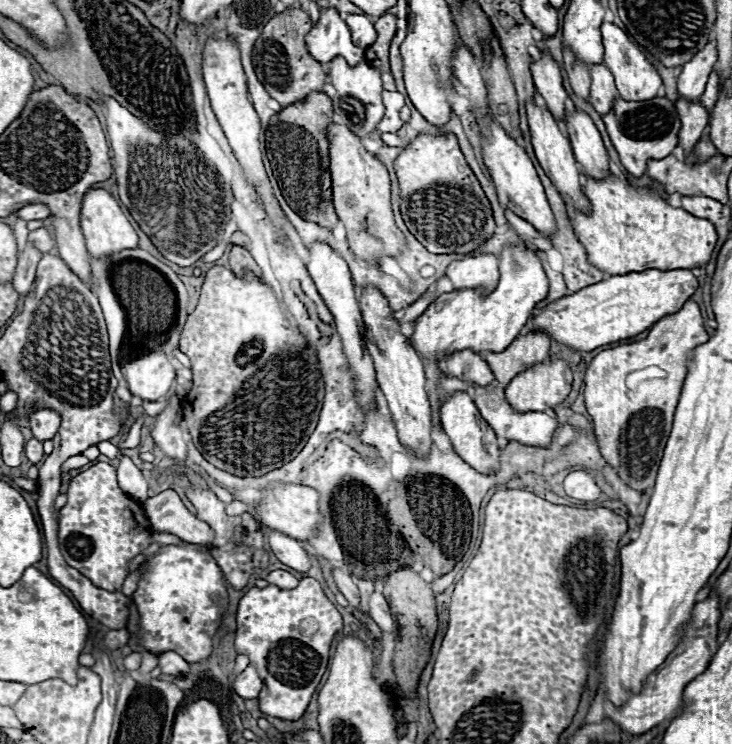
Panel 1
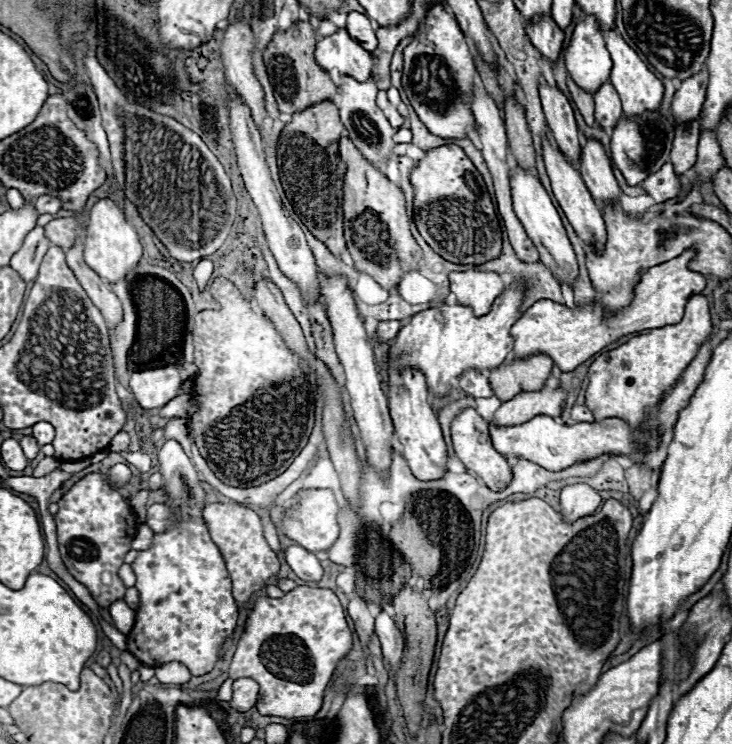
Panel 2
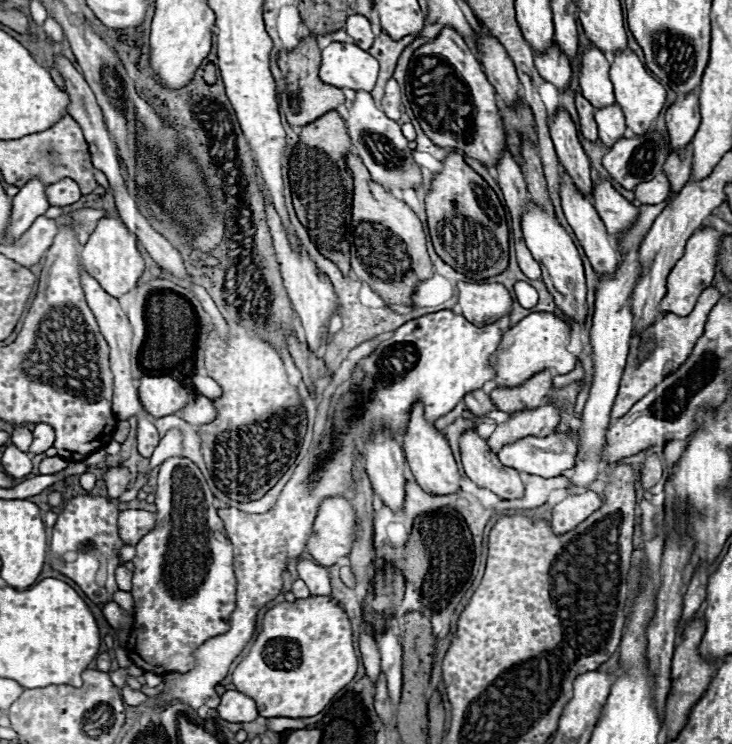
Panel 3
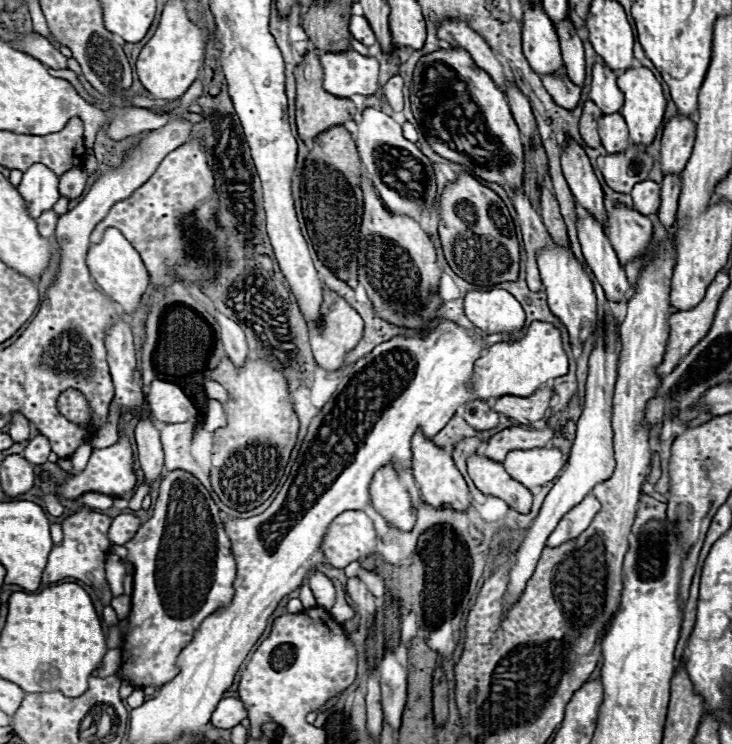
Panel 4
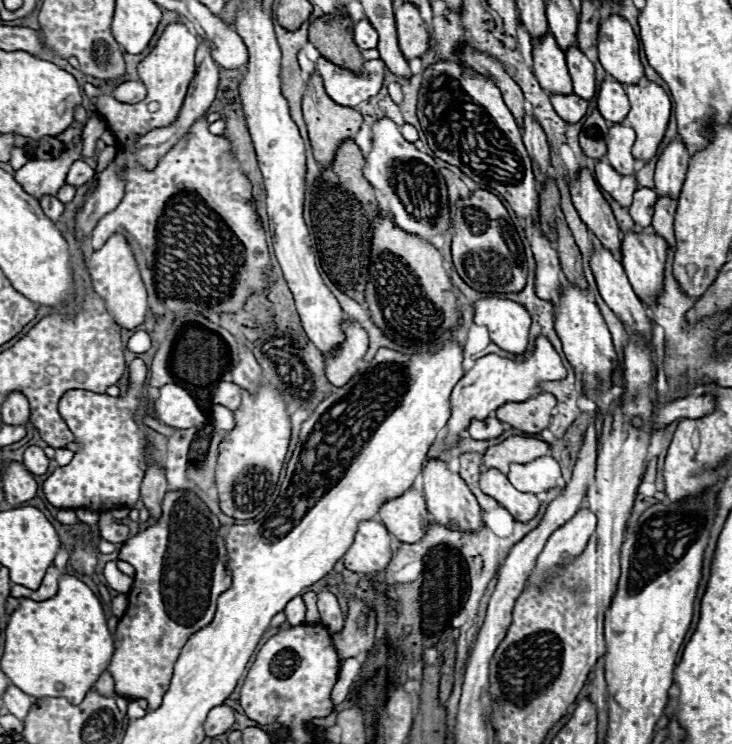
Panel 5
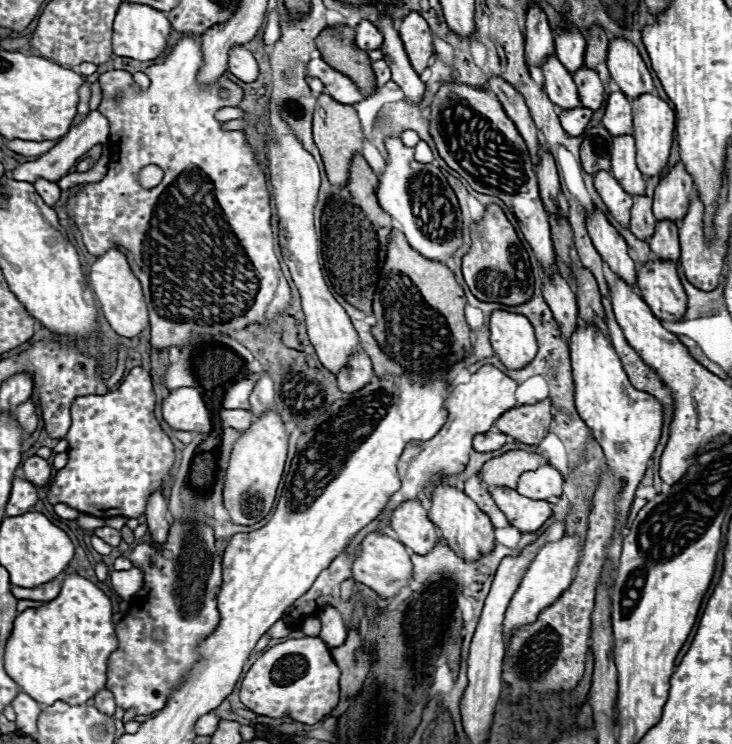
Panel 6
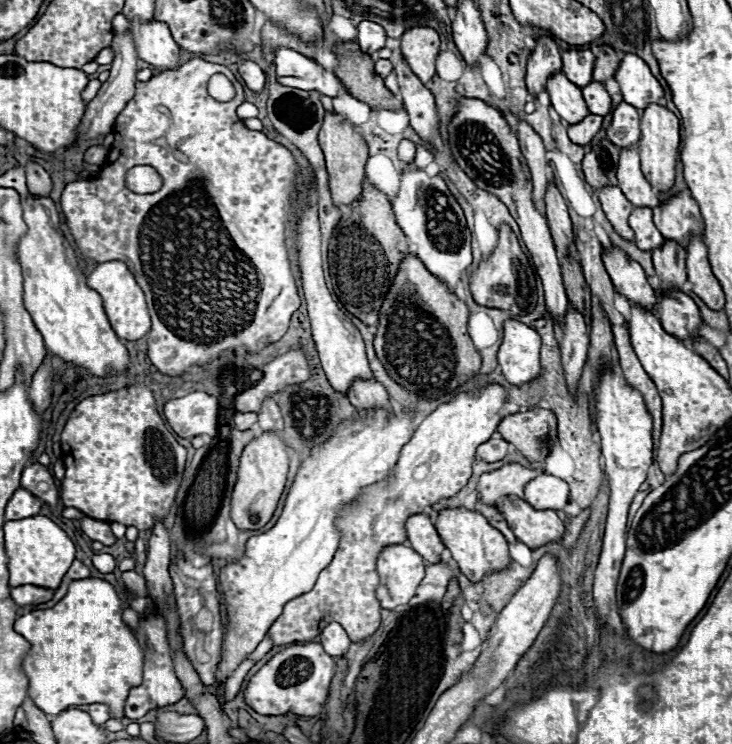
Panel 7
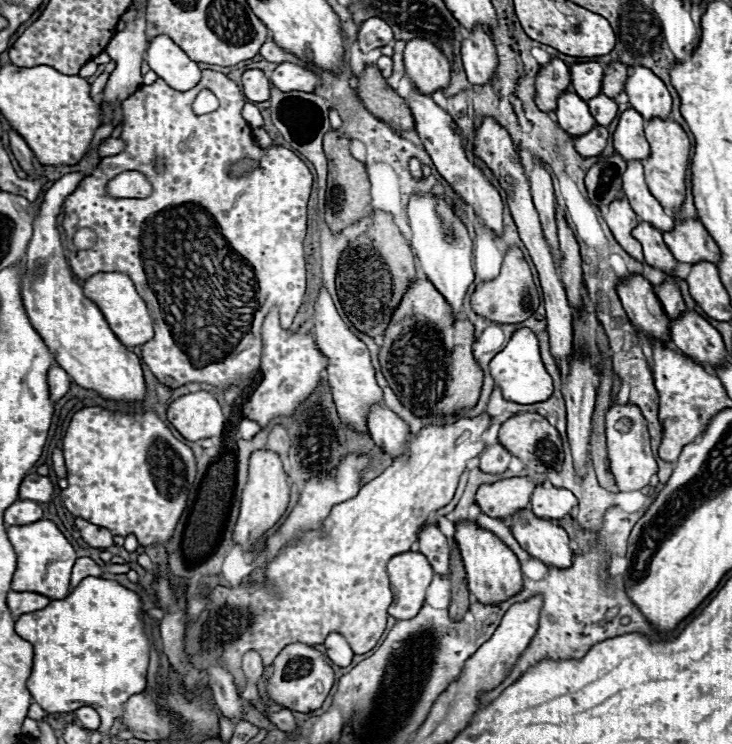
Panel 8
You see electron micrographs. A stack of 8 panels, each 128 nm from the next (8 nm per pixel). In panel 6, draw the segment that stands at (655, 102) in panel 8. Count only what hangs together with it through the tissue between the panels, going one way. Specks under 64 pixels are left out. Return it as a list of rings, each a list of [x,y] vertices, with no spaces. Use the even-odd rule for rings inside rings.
[[[614,38],[608,48],[608,70],[612,80],[620,86],[628,100],[636,100],[642,94],[654,94],[654,82],[650,70],[640,58],[638,50],[622,40]]]

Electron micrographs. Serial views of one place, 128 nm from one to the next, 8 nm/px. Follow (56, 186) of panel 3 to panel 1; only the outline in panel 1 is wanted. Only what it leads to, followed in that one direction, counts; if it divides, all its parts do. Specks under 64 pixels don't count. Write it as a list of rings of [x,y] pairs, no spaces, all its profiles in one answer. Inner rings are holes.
[[[28,204],[28,206],[20,208],[16,214],[28,222],[28,220],[44,220],[44,218],[48,218],[50,210],[44,204]]]

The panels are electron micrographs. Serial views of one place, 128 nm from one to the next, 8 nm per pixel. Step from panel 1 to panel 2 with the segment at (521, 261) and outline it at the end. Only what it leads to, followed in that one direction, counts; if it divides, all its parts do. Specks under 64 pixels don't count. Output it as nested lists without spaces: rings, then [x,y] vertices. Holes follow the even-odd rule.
[[[516,280],[512,286],[504,288],[502,296],[494,300],[492,310],[480,318],[472,316],[470,308],[460,304],[442,304],[440,308],[414,314],[390,342],[388,368],[396,372],[416,368],[426,376],[430,398],[450,396],[462,374],[470,370],[488,374],[508,358],[514,346],[514,338],[510,338],[510,326],[514,326],[514,322],[520,318],[518,306],[528,288],[530,284],[526,280]]]

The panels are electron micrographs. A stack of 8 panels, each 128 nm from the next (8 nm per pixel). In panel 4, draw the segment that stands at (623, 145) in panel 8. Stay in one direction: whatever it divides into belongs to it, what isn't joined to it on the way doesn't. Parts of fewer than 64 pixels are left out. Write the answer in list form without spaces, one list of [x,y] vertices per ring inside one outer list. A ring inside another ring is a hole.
[[[596,62],[592,68],[592,82],[588,96],[604,114],[616,114],[624,106],[624,94],[618,88],[616,74],[602,62]]]

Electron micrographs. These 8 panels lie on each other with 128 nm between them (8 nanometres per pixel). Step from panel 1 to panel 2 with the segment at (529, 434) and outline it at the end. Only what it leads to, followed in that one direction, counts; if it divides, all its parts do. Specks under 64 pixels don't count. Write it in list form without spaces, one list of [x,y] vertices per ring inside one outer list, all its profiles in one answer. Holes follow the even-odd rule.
[[[536,416],[522,426],[496,428],[494,424],[490,424],[490,436],[492,436],[494,448],[502,456],[524,458],[552,472],[564,470],[582,460],[600,458],[604,454],[608,456],[632,454],[638,450],[638,442],[632,436],[632,428],[624,420],[618,420],[618,418],[604,418],[598,422],[580,422],[580,424],[568,426],[550,416]]]

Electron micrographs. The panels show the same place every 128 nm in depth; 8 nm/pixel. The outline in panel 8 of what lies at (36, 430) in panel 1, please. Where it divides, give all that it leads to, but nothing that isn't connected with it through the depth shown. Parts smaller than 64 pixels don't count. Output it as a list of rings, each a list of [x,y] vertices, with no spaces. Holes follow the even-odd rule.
[[[36,472],[28,474],[20,484],[20,500],[32,500],[32,502],[50,502],[52,500],[52,482],[46,476],[40,476]]]

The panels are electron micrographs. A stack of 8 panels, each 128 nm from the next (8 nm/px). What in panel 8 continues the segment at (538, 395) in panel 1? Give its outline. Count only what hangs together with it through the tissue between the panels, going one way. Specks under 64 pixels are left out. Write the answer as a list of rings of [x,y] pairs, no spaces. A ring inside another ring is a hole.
[[[506,478],[496,484],[482,484],[476,492],[476,504],[492,518],[510,518],[528,508],[532,492],[530,478]]]

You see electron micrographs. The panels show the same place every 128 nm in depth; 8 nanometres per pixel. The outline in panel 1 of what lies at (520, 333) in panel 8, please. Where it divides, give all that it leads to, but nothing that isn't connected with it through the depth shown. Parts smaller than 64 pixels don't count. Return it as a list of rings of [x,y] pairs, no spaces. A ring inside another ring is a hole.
[[[468,254],[458,262],[452,262],[446,270],[454,290],[484,290],[490,294],[498,284],[498,258],[490,254]]]

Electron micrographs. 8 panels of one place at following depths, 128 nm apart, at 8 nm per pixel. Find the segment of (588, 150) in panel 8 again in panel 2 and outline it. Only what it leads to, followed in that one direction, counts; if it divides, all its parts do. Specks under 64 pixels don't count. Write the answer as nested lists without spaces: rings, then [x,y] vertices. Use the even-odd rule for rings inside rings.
[[[542,18],[534,20],[532,24],[526,26],[526,34],[532,42],[532,46],[548,58],[548,62],[556,62],[562,54],[562,42],[564,42],[564,32],[556,26],[552,18]]]

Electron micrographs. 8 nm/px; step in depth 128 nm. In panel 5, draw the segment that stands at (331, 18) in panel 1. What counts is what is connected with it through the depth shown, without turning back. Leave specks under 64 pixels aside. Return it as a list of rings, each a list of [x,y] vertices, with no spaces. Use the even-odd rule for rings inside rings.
[[[318,58],[316,72],[322,76],[328,96],[336,104],[352,108],[376,96],[384,82],[384,62],[380,58],[364,62],[362,74],[334,66],[326,58]]]

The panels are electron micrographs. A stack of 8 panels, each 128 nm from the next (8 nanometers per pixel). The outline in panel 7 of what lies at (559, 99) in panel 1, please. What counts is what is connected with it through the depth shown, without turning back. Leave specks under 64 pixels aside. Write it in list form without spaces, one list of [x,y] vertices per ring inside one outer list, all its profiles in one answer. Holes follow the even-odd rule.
[[[612,248],[610,252],[604,252],[604,266],[612,278],[614,288],[626,296],[630,302],[638,304],[644,310],[654,312],[656,308],[656,292],[646,280],[646,274],[640,264],[630,260],[624,252],[618,248]]]

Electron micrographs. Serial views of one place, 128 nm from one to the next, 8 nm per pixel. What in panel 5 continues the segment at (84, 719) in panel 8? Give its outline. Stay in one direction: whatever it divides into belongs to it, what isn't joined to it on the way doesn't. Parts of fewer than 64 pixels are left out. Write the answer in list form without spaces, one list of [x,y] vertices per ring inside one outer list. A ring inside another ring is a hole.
[[[104,672],[104,674],[98,678],[98,682],[94,684],[94,690],[96,690],[98,694],[104,694],[104,696],[116,696],[116,692],[114,692],[114,680],[110,678],[110,672]]]

